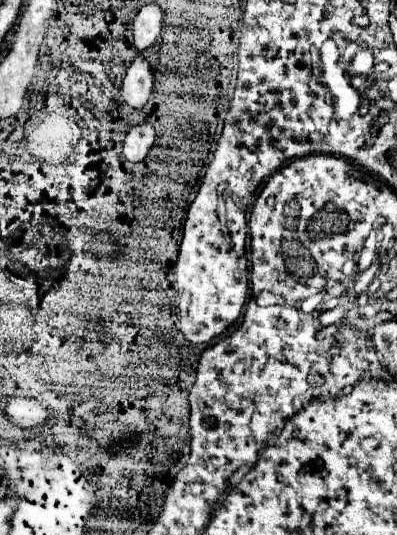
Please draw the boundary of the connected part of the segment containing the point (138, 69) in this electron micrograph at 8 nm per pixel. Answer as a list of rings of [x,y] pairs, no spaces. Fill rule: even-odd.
[[[138,55],[130,63],[120,91],[124,103],[128,103],[132,109],[142,109],[148,103],[154,91],[154,75],[148,61],[142,55]]]

